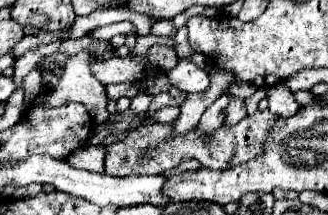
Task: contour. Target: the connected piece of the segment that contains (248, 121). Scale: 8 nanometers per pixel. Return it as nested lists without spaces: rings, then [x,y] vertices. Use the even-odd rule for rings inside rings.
[[[256,111],[254,115],[246,115],[240,123],[234,127],[218,127],[210,135],[200,133],[196,127],[188,131],[184,137],[174,133],[174,125],[136,125],[126,139],[106,145],[106,173],[116,177],[128,177],[128,175],[160,175],[168,169],[178,167],[182,161],[196,159],[206,169],[232,169],[232,165],[240,165],[244,161],[250,161],[250,157],[256,157],[264,151],[268,133],[276,125],[278,115],[266,111]]]

